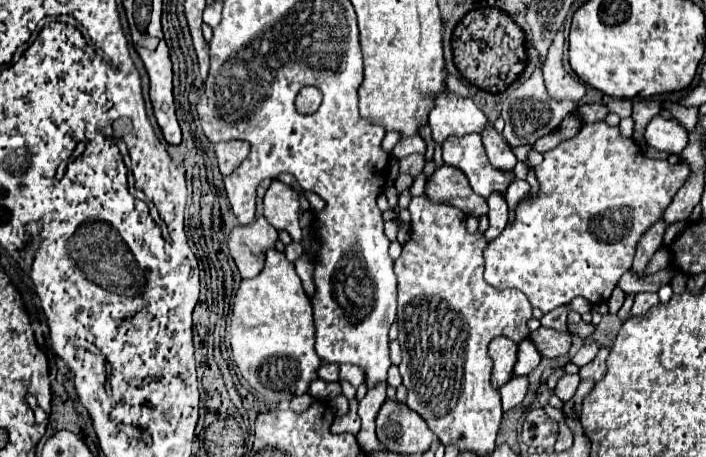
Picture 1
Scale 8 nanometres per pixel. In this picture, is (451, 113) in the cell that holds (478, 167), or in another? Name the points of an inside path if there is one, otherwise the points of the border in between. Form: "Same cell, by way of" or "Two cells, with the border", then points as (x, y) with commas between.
Two cells, with the border (441, 145), (441, 143), (444, 142), (444, 140), (448, 136), (458, 136), (460, 138), (460, 136), (466, 136), (466, 134), (479, 134)

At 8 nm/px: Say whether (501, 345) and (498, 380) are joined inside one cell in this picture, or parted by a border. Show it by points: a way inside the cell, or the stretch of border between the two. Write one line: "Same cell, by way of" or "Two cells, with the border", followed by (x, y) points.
Same cell, by way of (499, 363)

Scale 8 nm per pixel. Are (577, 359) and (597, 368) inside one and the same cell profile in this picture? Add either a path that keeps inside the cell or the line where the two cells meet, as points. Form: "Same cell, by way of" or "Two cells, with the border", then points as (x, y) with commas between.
Two cells, with the border (580, 368), (590, 364), (603, 346)

